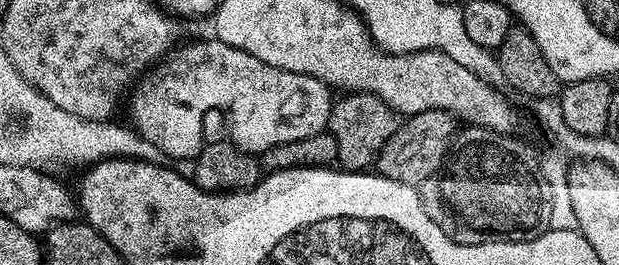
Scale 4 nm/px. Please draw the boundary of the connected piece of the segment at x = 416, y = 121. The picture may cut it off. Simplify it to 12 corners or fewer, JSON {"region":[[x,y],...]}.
{"region":[[406,116],[376,172],[420,187],[444,163],[458,118]]}

